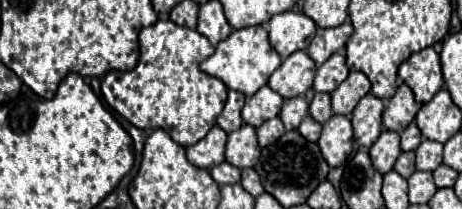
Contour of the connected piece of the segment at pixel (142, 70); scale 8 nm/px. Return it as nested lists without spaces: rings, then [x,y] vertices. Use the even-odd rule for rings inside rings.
[[[156,21],[152,27],[140,31],[140,61],[132,71],[110,71],[102,79],[102,97],[104,101],[118,111],[126,121],[138,129],[164,129],[178,145],[190,147],[214,127],[216,117],[224,109],[228,89],[226,85],[200,71],[200,63],[214,53],[212,43],[194,29],[180,27],[172,21]]]

